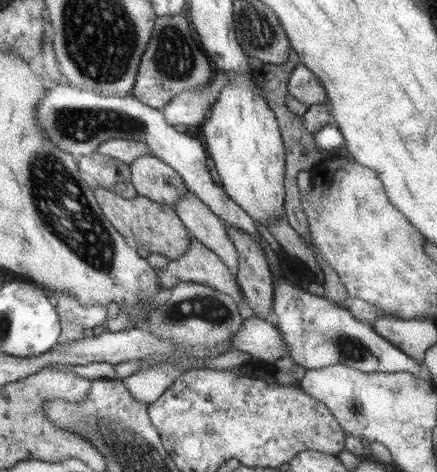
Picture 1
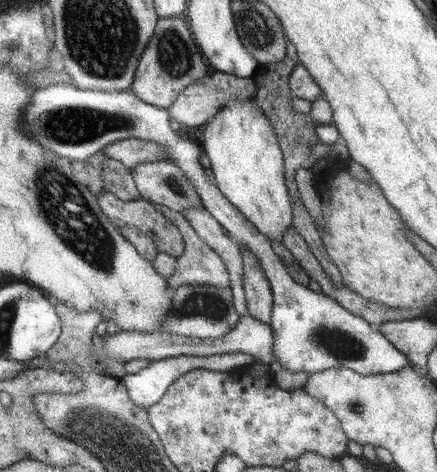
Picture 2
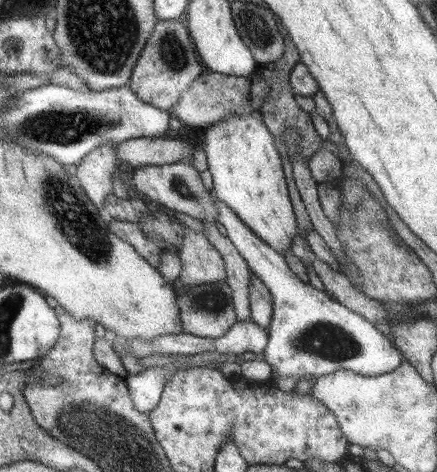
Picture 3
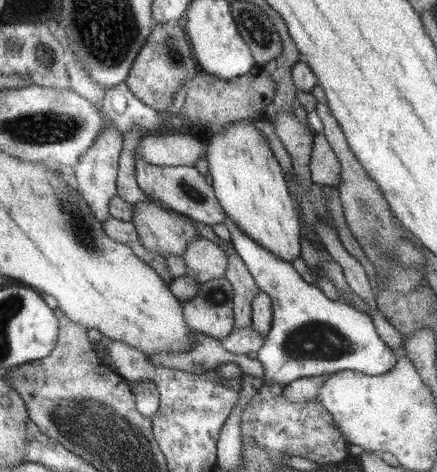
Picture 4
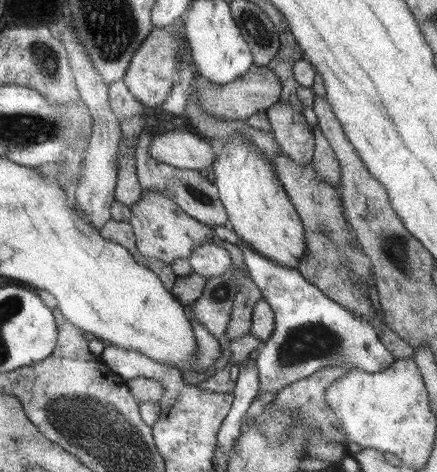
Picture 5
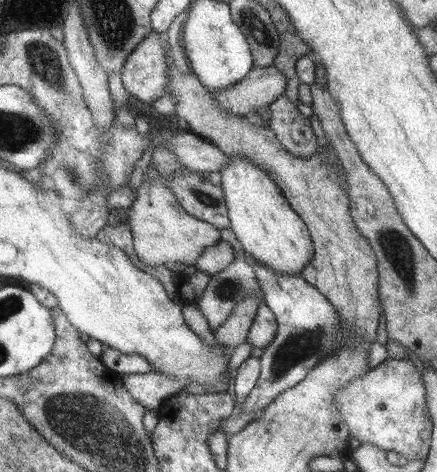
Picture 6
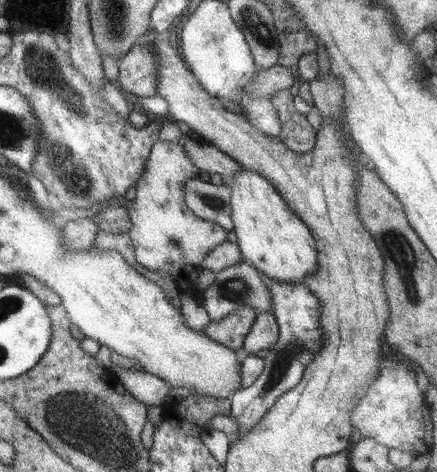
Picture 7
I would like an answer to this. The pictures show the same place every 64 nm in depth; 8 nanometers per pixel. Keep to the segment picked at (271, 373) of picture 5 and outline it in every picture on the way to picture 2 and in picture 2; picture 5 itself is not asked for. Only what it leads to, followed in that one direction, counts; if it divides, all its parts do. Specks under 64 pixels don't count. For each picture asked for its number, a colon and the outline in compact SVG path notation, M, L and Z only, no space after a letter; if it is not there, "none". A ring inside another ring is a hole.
2: M47 84L47 88L37 88L31 106L27 106L27 126L31 140L43 144L49 152L57 156L77 160L89 160L99 154L107 144L119 140L143 140L153 142L163 152L163 160L173 164L185 180L191 184L195 194L201 200L201 206L225 228L227 238L235 244L243 244L247 252L259 258L265 278L273 294L271 306L271 330L275 336L275 360L283 368L293 372L321 372L337 366L351 368L357 374L389 374L401 372L403 368L413 368L413 364L399 352L373 324L349 314L335 300L327 298L323 292L311 292L309 288L297 284L289 274L285 264L273 254L267 238L251 224L247 218L215 188L211 176L205 174L205 168L199 162L203 148L193 140L181 138L179 132L171 130L171 120L167 110L155 108L139 100L131 90L123 92L97 92L97 90L79 90L71 84Z
3: M207 190L211 202L217 210L215 222L225 228L225 238L233 244L237 254L247 262L255 276L265 284L271 292L271 324L267 326L267 346L261 356L275 372L283 378L317 378L323 374L331 374L335 370L351 370L361 376L379 376L389 374L401 366L403 354L393 346L393 342L381 334L373 324L363 320L361 316L349 312L335 298L331 298L325 290L315 290L299 280L285 264L281 254L265 246L257 234L243 224L243 220L229 208L225 202L213 196Z
4: M225 214L225 222L221 222L221 224L227 226L227 230L229 230L229 242L231 242L233 250L235 250L235 254L245 262L245 266L251 272L255 284L271 298L271 308L273 308L271 328L265 334L265 342L263 342L261 350L255 354L255 358L263 364L263 378L261 380L265 382L265 390L267 392L281 390L283 386L287 386L289 382L295 382L299 378L329 376L329 374L343 372L343 370L355 370L355 372L361 372L365 376L381 376L381 374L389 372L395 366L395 362L399 360L399 352L391 350L377 336L377 332L375 332L375 328L371 324L371 318L367 314L353 310L343 300L339 300L339 302L329 300L315 284L305 282L291 268L291 262L285 262L285 260L273 256L271 252L267 252L261 246L257 246L257 242L253 242L251 238L247 238L247 234L227 214Z

